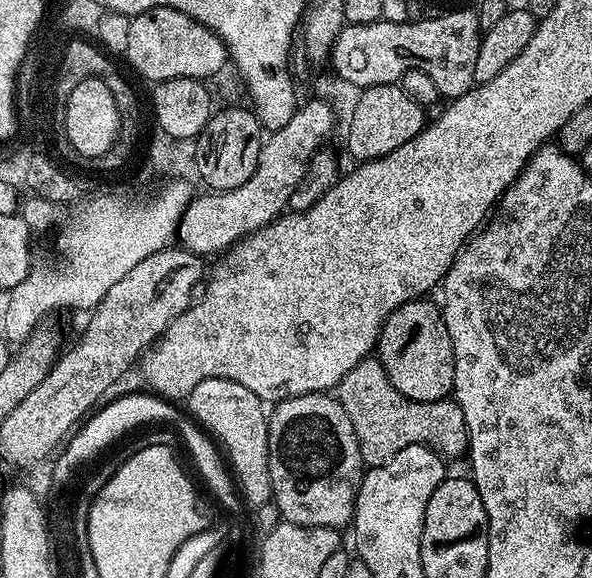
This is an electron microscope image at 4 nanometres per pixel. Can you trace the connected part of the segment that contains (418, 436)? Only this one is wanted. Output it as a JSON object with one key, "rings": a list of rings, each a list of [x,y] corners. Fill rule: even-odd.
{"rings":[[[379,358],[358,361],[358,365],[342,377],[338,398],[342,409],[346,409],[346,417],[350,417],[350,425],[354,425],[365,468],[382,465],[390,461],[394,453],[415,443],[423,443],[448,461],[463,456],[468,450],[466,417],[462,417],[462,409],[455,398],[410,401],[410,397],[402,397],[402,393],[390,385],[390,377],[386,377],[386,369]]]}

